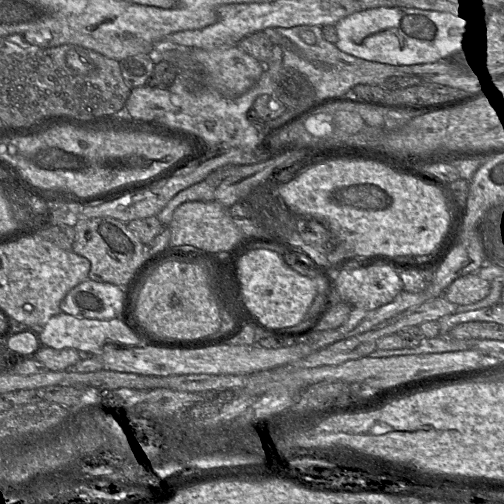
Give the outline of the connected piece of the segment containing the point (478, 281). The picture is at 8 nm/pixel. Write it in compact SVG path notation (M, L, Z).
M477 274L456 278L444 291L444 297L457 305L468 305L485 298L490 291L490 282Z

